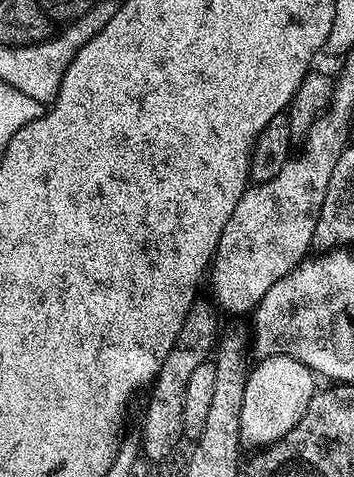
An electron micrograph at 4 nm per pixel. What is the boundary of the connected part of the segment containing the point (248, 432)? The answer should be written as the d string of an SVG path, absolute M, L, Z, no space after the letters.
M286 354L260 359L250 369L243 392L243 408L239 412L242 443L246 447L264 448L287 436L287 432L291 432L291 428L299 424L307 404L311 404L313 395L317 393L319 382L316 381L318 379L313 371Z

